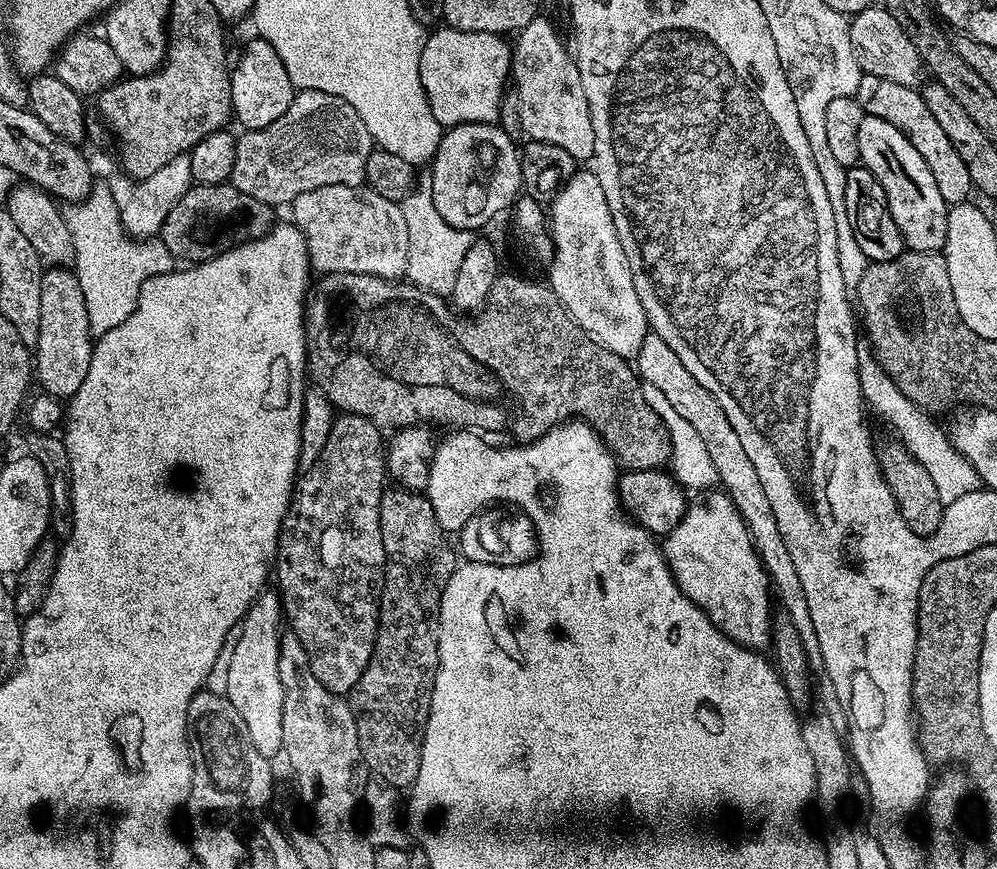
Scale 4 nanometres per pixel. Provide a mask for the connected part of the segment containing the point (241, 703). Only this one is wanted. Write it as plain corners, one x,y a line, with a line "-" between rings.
265,590
248,608
248,613
238,625
240,637
230,657
230,675
226,681
227,698
242,714
246,730
250,730
250,742
258,746
258,754
275,758
282,752
282,706
284,691
278,674
278,650
282,635
282,601
275,591

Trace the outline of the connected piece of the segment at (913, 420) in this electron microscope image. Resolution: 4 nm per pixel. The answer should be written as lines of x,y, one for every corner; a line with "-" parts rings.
868,350
861,351
860,354
860,389
865,401
869,405
876,404
877,412
896,431
895,439
926,468
944,502
951,502
962,498
962,494
977,491
981,483
979,474
972,469
972,464
953,447
945,429
943,432
932,421
935,419
932,419
929,413
921,411
916,404
910,402
910,398
906,398
906,394
902,394
902,390
898,390
898,386
894,386
890,374
882,370
876,357

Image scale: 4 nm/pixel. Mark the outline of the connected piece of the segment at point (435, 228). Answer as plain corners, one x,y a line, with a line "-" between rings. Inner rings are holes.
417,186
402,201
406,218
406,234
410,238
410,254
408,255
407,279
425,293
451,293
454,282
458,278
458,270
462,260
474,241
471,231
450,226
442,214
438,214
438,206
434,206
432,189
428,186

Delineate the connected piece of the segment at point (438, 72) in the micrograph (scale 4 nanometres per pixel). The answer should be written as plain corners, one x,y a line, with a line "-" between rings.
447,26
436,29
433,36
431,33
425,39
420,59
422,86
434,118
445,129
459,124
497,123
500,104
513,75
513,45
494,32
463,32

